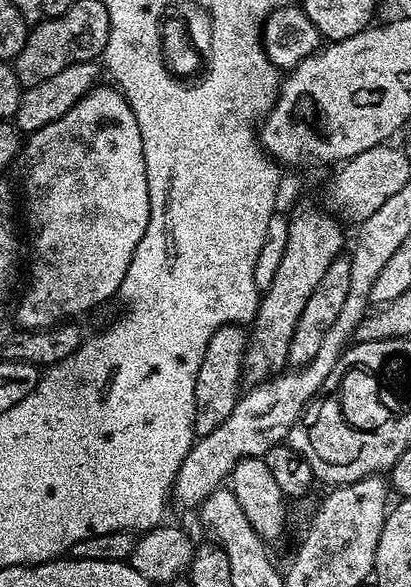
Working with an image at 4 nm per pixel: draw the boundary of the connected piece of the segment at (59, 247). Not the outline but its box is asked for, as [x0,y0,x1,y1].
[16,85,150,330]

